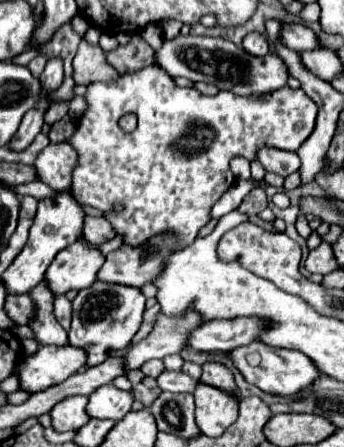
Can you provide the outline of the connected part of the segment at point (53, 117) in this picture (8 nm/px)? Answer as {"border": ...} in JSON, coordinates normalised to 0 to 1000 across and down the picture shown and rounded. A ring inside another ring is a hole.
{"border":[[[148,228],[131,251],[131,273],[148,282],[172,273],[195,251],[201,251],[201,228]]]}

